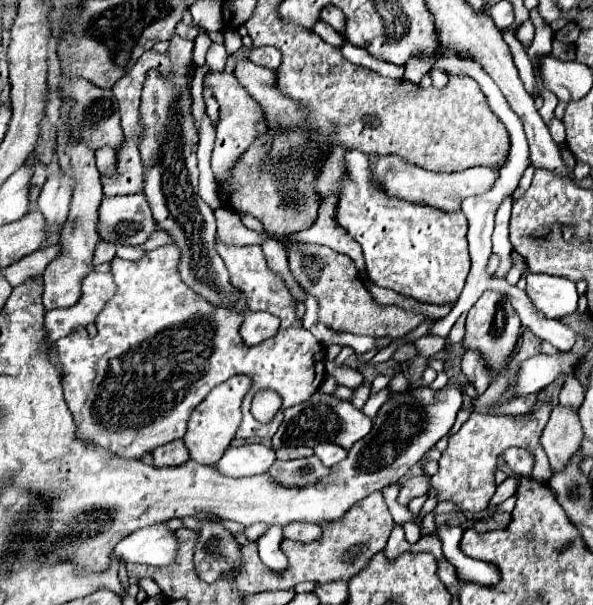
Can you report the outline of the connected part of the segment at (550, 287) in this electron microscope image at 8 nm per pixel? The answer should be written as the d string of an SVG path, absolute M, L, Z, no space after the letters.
M527 274L527 296L545 318L561 318L577 310L575 282L547 274Z

